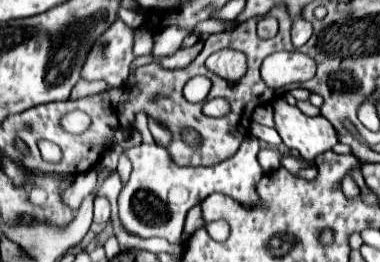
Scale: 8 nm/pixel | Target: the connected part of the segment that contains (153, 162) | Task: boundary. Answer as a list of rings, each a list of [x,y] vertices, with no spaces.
[[[248,135],[236,155],[212,167],[180,167],[170,159],[168,149],[162,145],[136,145],[126,149],[126,157],[132,163],[132,175],[118,197],[122,225],[138,237],[164,237],[170,243],[180,243],[188,209],[202,203],[210,193],[228,193],[240,203],[256,205],[256,183],[264,175],[256,159],[258,149],[258,139]]]

